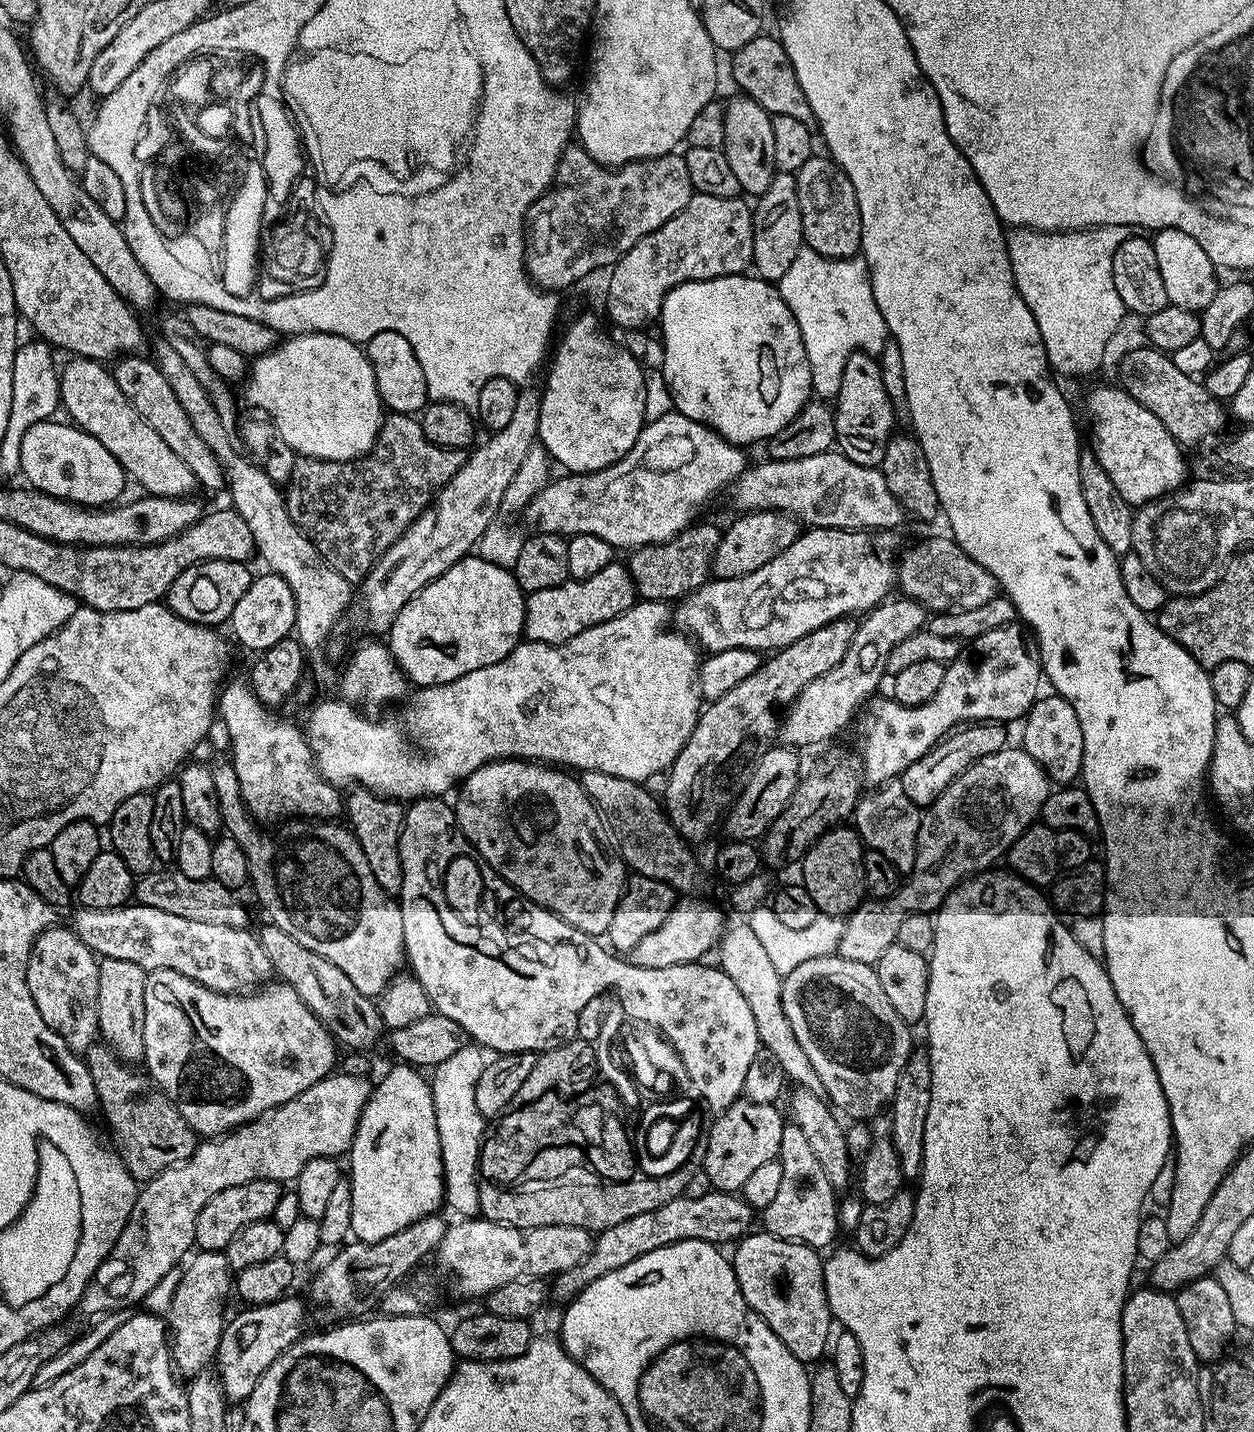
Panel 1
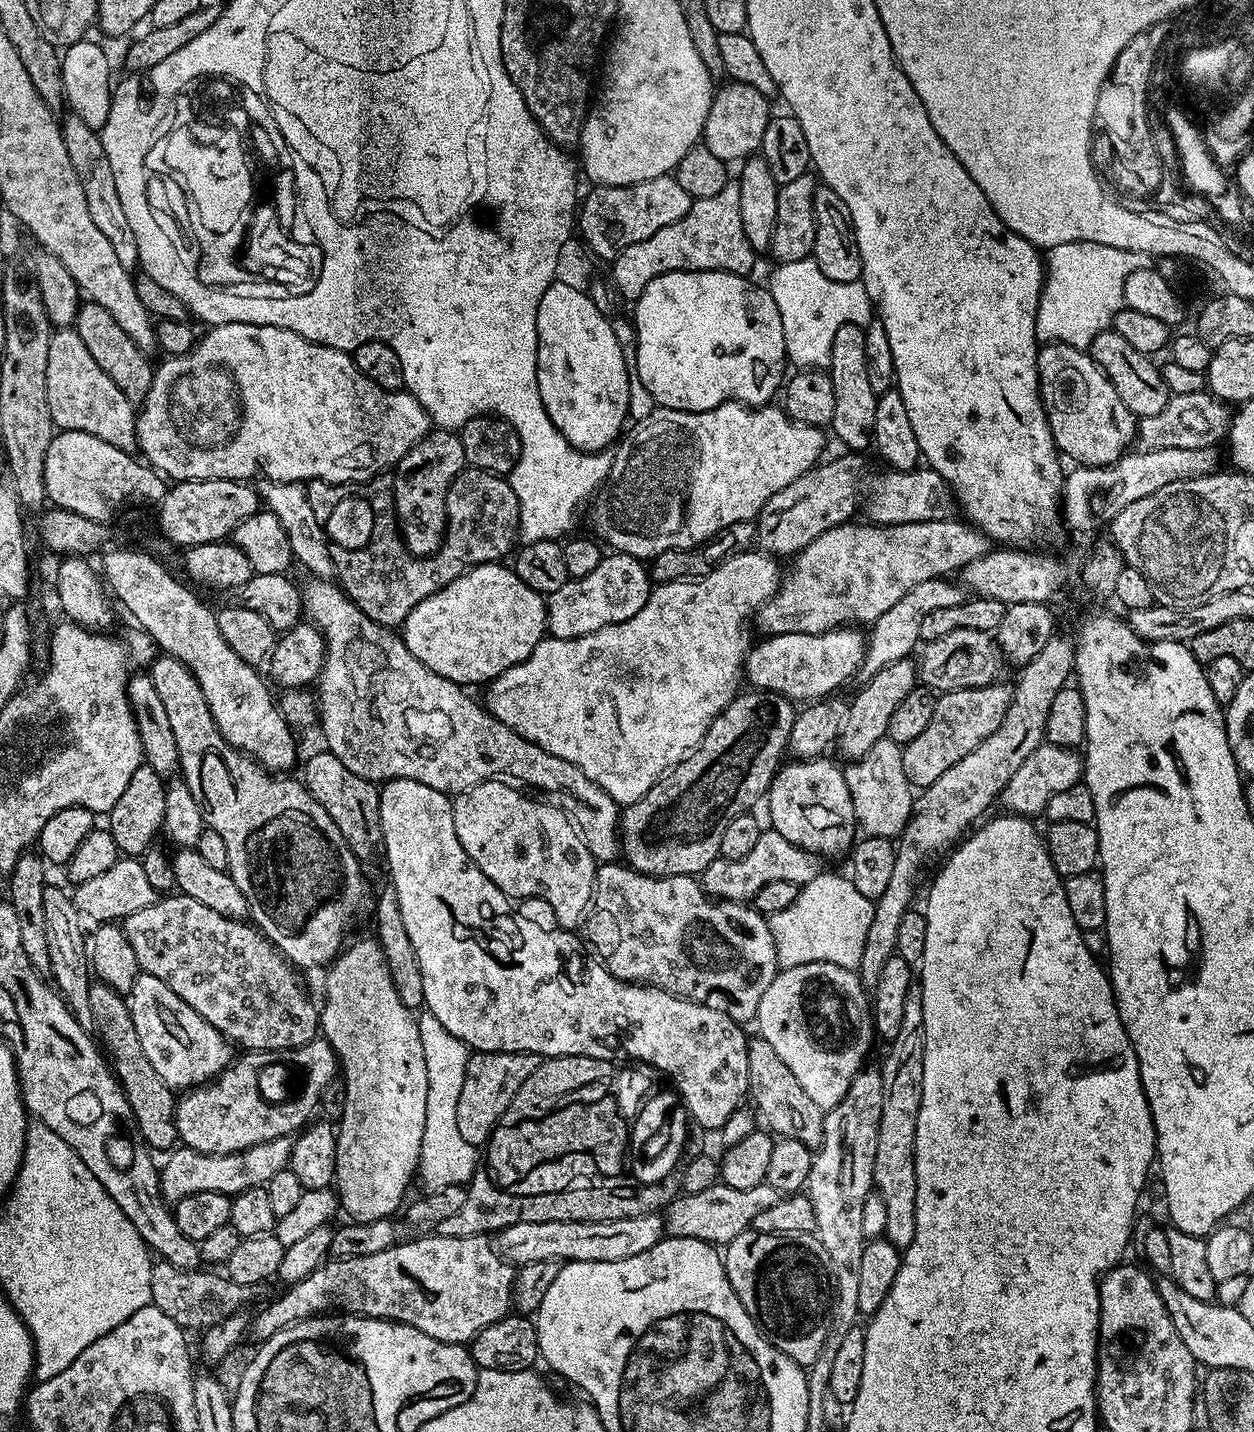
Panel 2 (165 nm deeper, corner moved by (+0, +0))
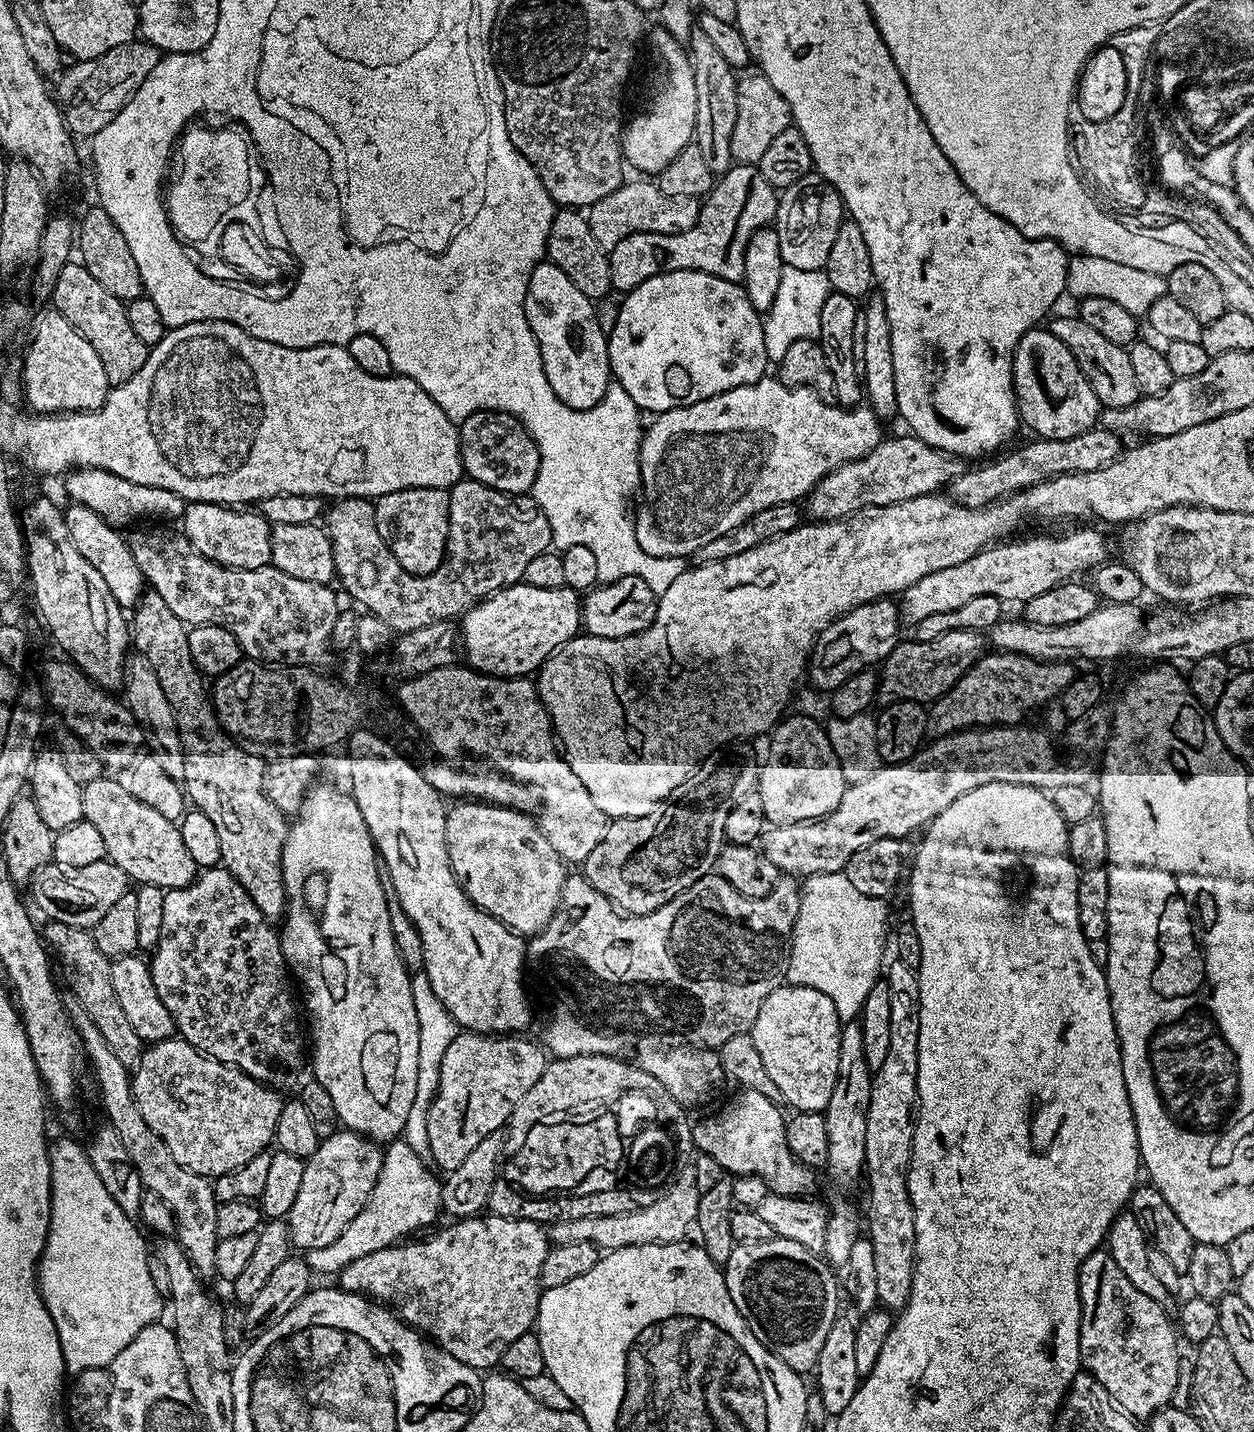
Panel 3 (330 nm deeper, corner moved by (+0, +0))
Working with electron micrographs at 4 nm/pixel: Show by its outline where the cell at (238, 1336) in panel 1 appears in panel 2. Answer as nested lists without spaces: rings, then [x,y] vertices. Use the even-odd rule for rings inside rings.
[[[424,1234],[417,1244],[403,1244],[403,1242],[397,1242],[392,1245],[392,1247],[387,1248],[386,1250],[382,1250],[378,1254],[366,1254],[366,1258],[342,1258],[341,1260],[333,1260],[331,1258],[324,1261],[323,1264],[319,1264],[318,1267],[312,1271],[310,1275],[306,1278],[302,1278],[297,1282],[297,1284],[289,1284],[287,1287],[283,1289],[284,1293],[281,1294],[277,1300],[272,1300],[269,1302],[268,1305],[265,1306],[264,1309],[261,1310],[257,1316],[253,1315],[250,1320],[250,1332],[251,1335],[254,1337],[257,1336],[257,1341],[263,1342],[265,1340],[269,1340],[274,1334],[278,1334],[278,1330],[282,1330],[283,1328],[289,1328],[291,1324],[297,1324],[298,1322],[302,1322],[303,1320],[309,1320],[311,1316],[323,1316],[325,1313],[332,1314],[335,1313],[337,1310],[343,1310],[345,1313],[354,1315],[354,1316],[368,1316],[372,1320],[395,1320],[397,1324],[409,1324],[411,1328],[417,1328],[418,1330],[422,1330],[422,1334],[426,1334],[430,1338],[438,1338],[438,1342],[446,1342],[447,1344],[463,1344],[465,1346],[471,1345],[472,1339],[475,1338],[478,1333],[482,1330],[486,1330],[486,1326],[490,1326],[494,1322],[498,1322],[501,1318],[506,1315],[509,1315],[510,1309],[513,1307],[512,1303],[512,1285],[516,1283],[516,1274],[513,1268],[513,1265],[509,1264],[507,1260],[504,1259],[503,1256],[500,1255],[497,1245],[495,1243],[492,1244],[487,1235],[483,1236],[471,1236],[470,1238],[446,1238],[445,1236],[437,1236],[435,1234]]]

